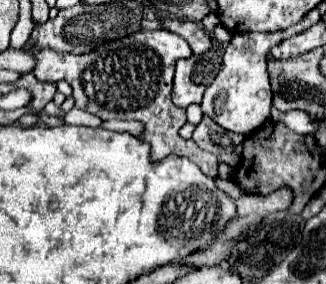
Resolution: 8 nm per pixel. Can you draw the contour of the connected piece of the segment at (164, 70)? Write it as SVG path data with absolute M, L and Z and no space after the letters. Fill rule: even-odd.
M142 30L126 36L124 40L108 42L102 48L82 56L40 50L36 52L36 68L32 74L38 80L48 82L66 80L74 90L76 108L96 114L102 120L118 118L144 122L146 130L140 138L152 144L152 160L158 162L170 154L186 156L198 164L204 174L216 176L218 158L198 148L194 140L184 140L178 134L178 130L186 124L186 112L172 104L172 78L176 60L188 56L192 56L192 50L182 36L168 30Z

